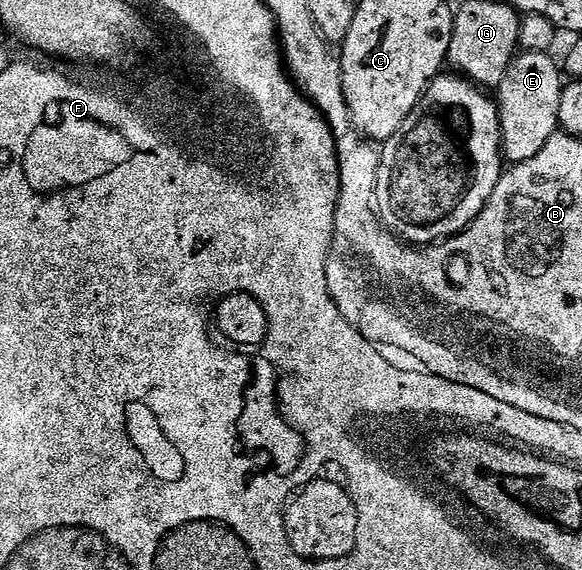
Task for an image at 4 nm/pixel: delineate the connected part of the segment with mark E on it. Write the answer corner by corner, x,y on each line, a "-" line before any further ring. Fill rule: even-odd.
525,51
515,57
505,72
505,80
498,87
499,116
502,124
503,153
509,163
522,163
535,157
547,142
559,131
559,108
564,79
557,62
548,52

